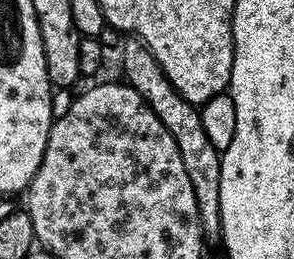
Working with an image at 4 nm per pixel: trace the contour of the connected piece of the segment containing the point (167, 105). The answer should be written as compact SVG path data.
M127 37L122 46L120 62L122 64L123 79L132 86L144 100L148 107L158 116L170 136L174 137L178 150L182 155L186 176L190 179L194 189L195 204L198 205L200 230L207 243L219 243L221 232L221 162L220 151L210 144L206 132L202 129L199 109L188 101L169 82L169 78L162 72L161 66L139 38Z

